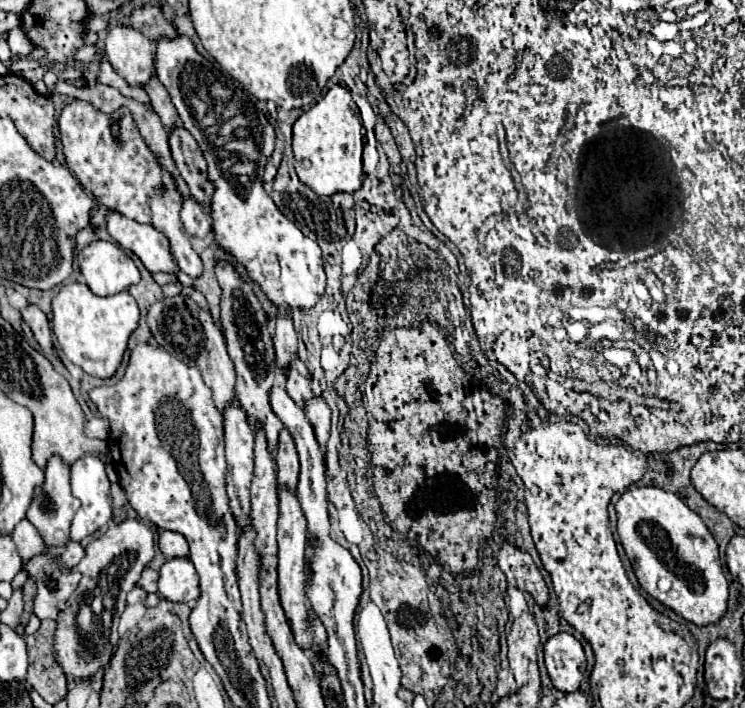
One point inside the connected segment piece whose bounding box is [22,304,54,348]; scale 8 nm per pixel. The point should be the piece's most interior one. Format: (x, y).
(34, 317)

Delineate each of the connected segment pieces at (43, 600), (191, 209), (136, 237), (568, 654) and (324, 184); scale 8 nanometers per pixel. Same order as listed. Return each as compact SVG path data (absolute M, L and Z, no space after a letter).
M48 554L28 560L26 572L28 576L36 578L36 584L38 584L38 594L34 600L34 614L41 621L46 618L56 620L58 610L66 608L66 600L74 592L80 580L80 574L70 572L66 568L58 568L58 564L54 564L54 560Z
M184 196L180 218L182 218L182 224L190 236L204 238L206 234L210 234L212 220L210 220L206 208L200 208L200 202L192 200L192 196Z
M112 212L108 216L108 232L124 250L134 252L152 274L180 272L172 256L168 238L156 228L152 228L152 224L140 224L118 212Z
M566 632L552 636L544 644L544 660L552 684L560 692L576 692L586 672L586 656L582 644Z
M332 86L326 96L316 102L294 122L294 168L304 186L316 194L356 192L363 182L363 136L360 110L344 86Z

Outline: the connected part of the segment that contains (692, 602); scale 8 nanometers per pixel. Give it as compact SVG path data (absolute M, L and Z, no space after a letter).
M656 486L628 488L616 502L616 514L618 514L618 536L640 586L652 598L656 598L658 602L662 602L664 606L668 606L688 622L696 626L716 624L726 614L728 582L720 566L718 544L708 532L702 518L696 512L692 512L676 494Z

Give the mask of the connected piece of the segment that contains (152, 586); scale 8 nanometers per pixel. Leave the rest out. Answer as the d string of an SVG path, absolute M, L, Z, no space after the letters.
M146 568L142 572L142 578L138 582L146 592L158 592L158 572L152 568Z

